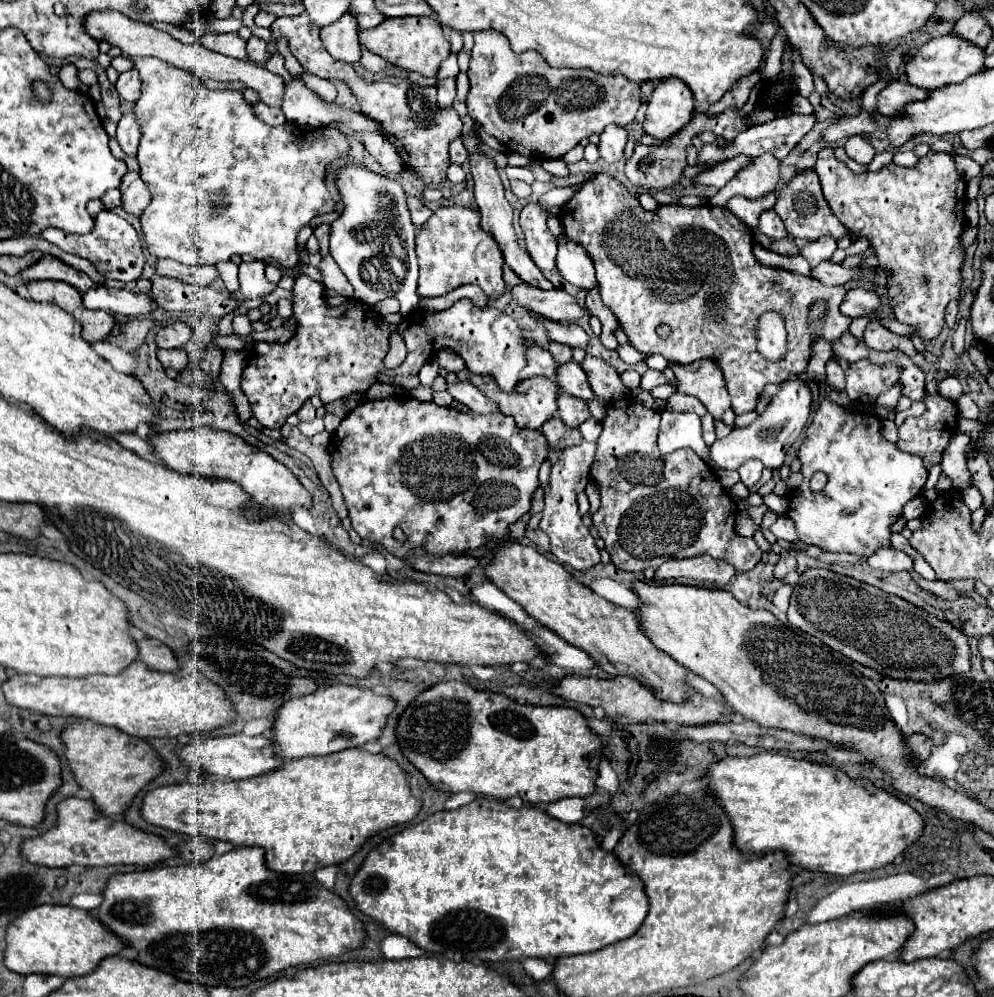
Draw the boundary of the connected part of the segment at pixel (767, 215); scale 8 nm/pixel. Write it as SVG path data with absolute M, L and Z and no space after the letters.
M767 210L767 212L761 214L759 230L761 230L765 236L773 238L773 240L777 240L777 238L787 238L787 230L785 230L785 226L783 226L783 220L781 220L773 210Z

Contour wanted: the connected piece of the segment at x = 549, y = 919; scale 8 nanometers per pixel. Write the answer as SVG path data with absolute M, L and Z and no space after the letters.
M479 798L467 806L457 808L457 810L437 812L437 814L429 816L427 820L423 820L421 824L409 826L403 832L391 836L381 846L377 846L375 850L369 852L361 870L353 878L349 892L355 898L355 902L363 914L375 918L387 930L409 938L419 948L423 948L431 954L445 954L455 960L479 958L483 962L499 962L499 960L515 960L515 958L553 958L553 960L557 960L563 956L597 952L613 942L633 936L649 912L649 898L645 894L643 880L637 874L629 872L617 860L617 856L613 852L603 850L601 844L597 842L597 836L589 828L585 828L581 824L565 824L535 806L513 808L507 802L497 800L497 798Z

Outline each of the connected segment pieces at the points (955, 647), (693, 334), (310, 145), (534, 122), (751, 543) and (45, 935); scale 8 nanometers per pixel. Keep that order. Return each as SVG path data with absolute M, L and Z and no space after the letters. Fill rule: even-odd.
M813 568L801 574L799 582L793 588L791 594L791 606L787 610L789 624L819 638L829 648L845 654L847 658L869 666L881 674L887 674L891 678L905 678L905 680L937 680L939 676L949 674L965 674L969 670L969 638L965 632L959 630L959 626L953 626L951 622L943 622L935 616L929 616L925 610L915 608L913 604L881 592L879 588L873 588L869 584L863 584L859 580L835 574L825 568Z
M599 174L561 208L561 224L565 236L579 242L591 254L597 270L601 298L617 316L621 328L627 332L629 344L645 356L661 354L669 362L677 364L691 364L693 360L703 360L709 356L715 358L725 372L731 408L735 414L755 410L759 392L765 384L779 384L785 380L785 376L805 374L815 336L823 336L825 340L833 342L845 330L849 330L851 318L841 316L839 312L839 304L847 290L843 286L825 286L811 276L763 266L753 254L751 228L747 228L745 222L727 208L709 204L685 208L671 204L659 206L655 212L645 212L639 200L621 182L607 174ZM819 300L827 302L827 312L819 324L811 324L809 310ZM765 310L777 310L785 316L789 350L777 364L761 360L755 350L753 328L757 324L757 316ZM663 324L671 328L667 338L657 334L657 328Z
M139 56L139 58L133 58L133 62L135 62L135 68L139 70L139 78L143 84L141 86L141 98L133 106L133 114L135 114L137 124L141 128L141 142L139 142L139 150L137 150L139 174L153 196L151 204L141 214L141 228L143 228L143 240L145 240L147 252L155 258L171 258L171 260L177 260L181 264L217 264L217 262L229 260L233 254L251 254L257 260L275 258L279 264L293 268L299 262L297 242L295 242L299 230L303 226L307 226L315 216L335 210L335 202L331 200L323 178L325 178L325 166L349 150L345 134L337 128L331 128L331 126L323 126L323 128L305 132L299 126L289 124L289 122L273 128L253 114L253 106L249 106L245 102L243 94L237 90L209 90L189 70L175 68L175 66L165 64L157 58L141 58Z
M481 30L473 34L475 44L471 50L469 62L469 94L467 94L467 110L469 116L493 138L523 156L533 158L561 158L579 140L601 134L607 124L627 126L635 120L639 110L639 84L631 80L623 80L623 76L599 76L593 70L573 70L573 68L551 68L541 54L537 52L523 52L515 54L509 48L509 40L497 30Z
M631 396L607 404L607 416L601 422L603 432L597 440L597 454L591 468L591 476L599 486L601 508L591 516L611 562L625 572L643 572L647 568L657 570L667 558L691 558L701 552L711 554L715 560L725 560L735 566L737 572L751 570L761 550L753 538L737 536L735 532L735 504L721 486L717 474L689 448L661 456L657 450L661 414L635 402Z
M45 904L23 912L7 928L5 966L19 974L57 974L57 976L85 976L97 964L125 948L125 940L103 926L97 916L73 906Z

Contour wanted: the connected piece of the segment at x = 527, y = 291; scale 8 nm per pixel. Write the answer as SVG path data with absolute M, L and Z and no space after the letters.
M519 284L511 288L511 294L523 308L541 314L553 322L573 324L589 314L565 290L539 290L529 284Z

